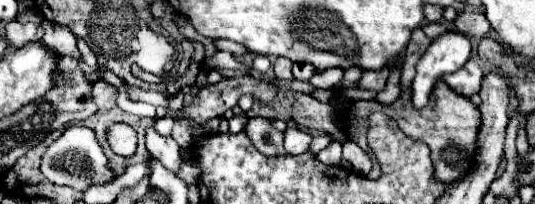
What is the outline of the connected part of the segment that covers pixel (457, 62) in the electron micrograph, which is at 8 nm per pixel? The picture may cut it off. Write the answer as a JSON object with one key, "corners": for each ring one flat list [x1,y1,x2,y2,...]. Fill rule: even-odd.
{"corners":[[449,30,437,36,427,52,417,62,417,76,413,80,413,104,423,108,429,102,435,82,445,72,457,72,465,66,471,54,471,42,465,34]]}

